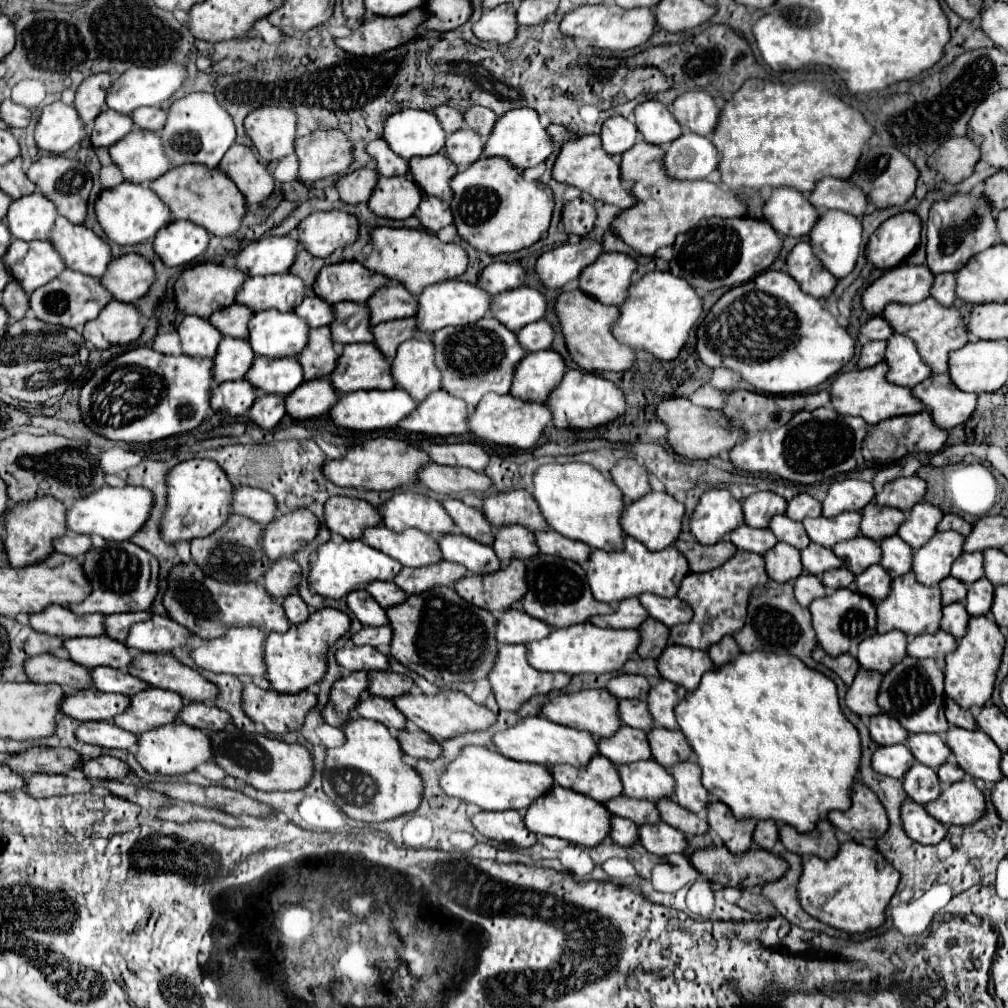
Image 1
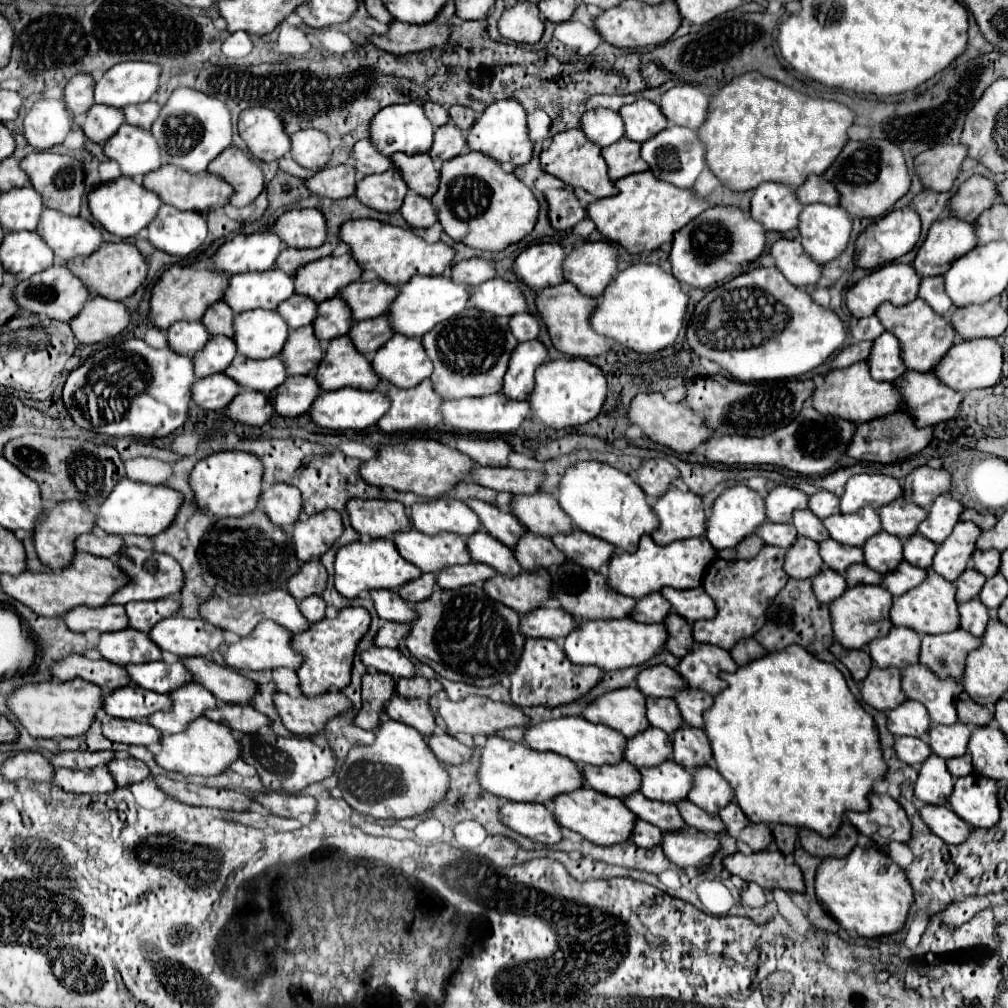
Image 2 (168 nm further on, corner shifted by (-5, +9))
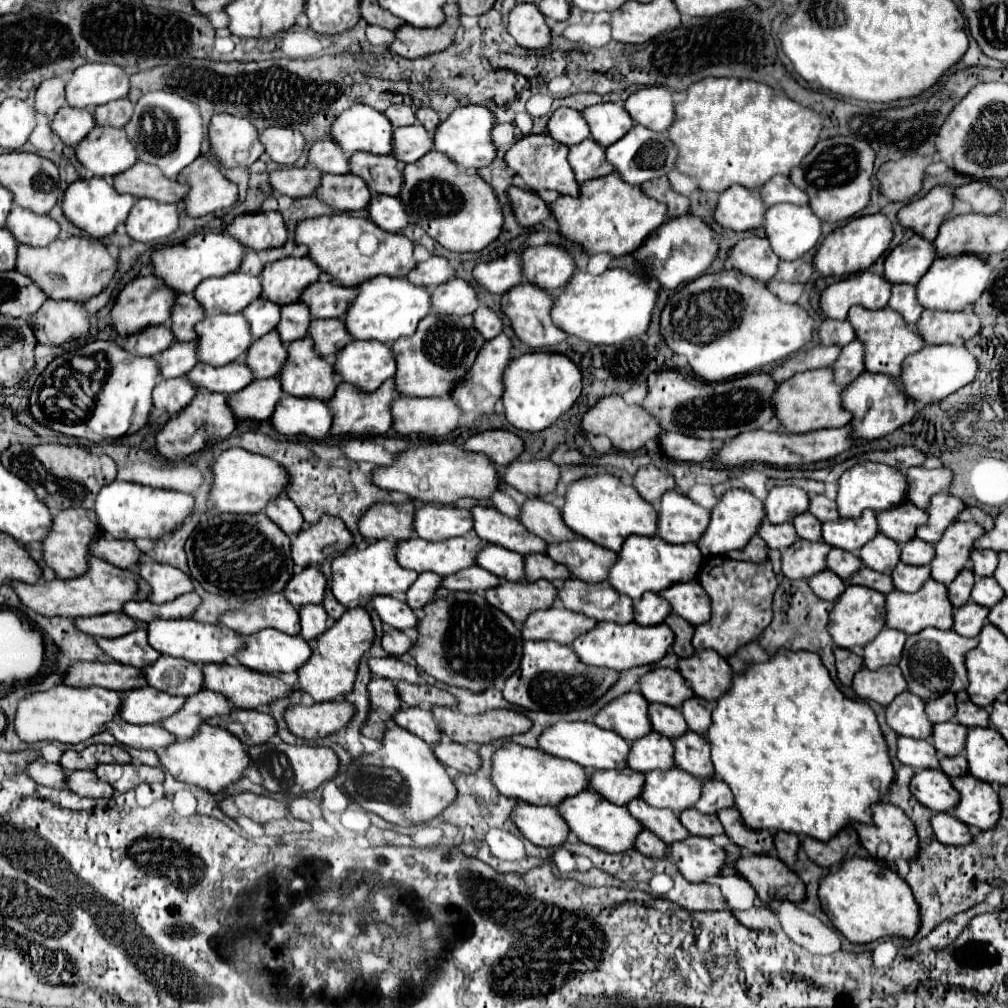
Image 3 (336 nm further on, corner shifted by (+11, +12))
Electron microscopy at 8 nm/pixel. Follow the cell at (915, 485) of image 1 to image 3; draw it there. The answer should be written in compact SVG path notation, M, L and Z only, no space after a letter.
M914 466L904 474L908 480L908 500L922 510L930 506L930 498L934 494L946 492L952 482L952 472L948 468L928 470L924 466Z

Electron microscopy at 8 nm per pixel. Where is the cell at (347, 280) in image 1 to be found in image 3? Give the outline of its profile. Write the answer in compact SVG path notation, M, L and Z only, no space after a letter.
M282 258L262 270L262 298L280 306L298 302L304 288L320 278L320 266L306 258Z

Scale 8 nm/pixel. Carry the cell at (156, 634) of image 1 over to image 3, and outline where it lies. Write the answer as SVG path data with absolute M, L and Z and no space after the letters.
M180 618L180 620L152 620L148 624L148 642L154 650L160 654L168 654L174 658L184 658L196 664L206 664L206 662L226 662L228 656L234 656L242 640L236 632L232 632L226 626L220 624L202 624L192 618Z

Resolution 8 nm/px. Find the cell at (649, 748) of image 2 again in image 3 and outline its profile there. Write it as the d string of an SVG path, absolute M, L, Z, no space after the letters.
M650 732L644 738L638 738L630 744L630 752L626 756L628 768L636 772L650 772L650 770L668 770L674 766L672 760L672 740Z

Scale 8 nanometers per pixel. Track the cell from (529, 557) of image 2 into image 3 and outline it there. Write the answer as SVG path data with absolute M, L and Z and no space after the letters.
M532 552L532 554L524 556L524 574L526 574L528 582L536 582L540 578L546 578L546 580L570 578L568 568L554 562L548 554L540 554L540 552Z

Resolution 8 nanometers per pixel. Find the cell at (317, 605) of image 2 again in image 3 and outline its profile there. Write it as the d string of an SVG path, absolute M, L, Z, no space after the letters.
M308 604L308 606L302 606L298 610L300 614L300 622L302 622L302 638L306 642L314 640L316 636L320 636L324 630L326 630L326 610L318 604Z

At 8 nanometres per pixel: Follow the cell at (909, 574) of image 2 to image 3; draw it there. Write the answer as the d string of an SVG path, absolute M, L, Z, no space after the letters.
M898 562L896 568L892 570L894 588L902 592L916 592L928 578L930 578L928 566L908 566L908 564Z

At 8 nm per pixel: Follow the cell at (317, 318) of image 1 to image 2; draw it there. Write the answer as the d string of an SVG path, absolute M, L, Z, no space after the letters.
M292 295L290 299L278 305L276 313L286 321L288 327L298 329L298 327L310 325L312 319L316 319L316 303L310 297Z

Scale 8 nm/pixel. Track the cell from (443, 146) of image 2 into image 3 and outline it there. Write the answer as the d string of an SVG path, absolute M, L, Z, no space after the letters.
M412 124L394 130L394 154L404 164L420 160L432 148L434 148L434 138L422 124Z

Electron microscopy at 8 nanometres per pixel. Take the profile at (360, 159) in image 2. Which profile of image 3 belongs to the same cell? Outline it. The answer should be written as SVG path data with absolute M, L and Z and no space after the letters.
M320 140L310 148L310 164L314 162L316 168L320 168L326 174L348 174L348 156L350 154L344 154L334 140Z

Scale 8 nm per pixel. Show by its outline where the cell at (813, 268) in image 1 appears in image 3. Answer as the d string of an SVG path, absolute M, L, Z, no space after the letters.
M744 238L730 252L728 260L732 266L760 282L768 282L778 272L778 256L772 252L772 246L766 238Z

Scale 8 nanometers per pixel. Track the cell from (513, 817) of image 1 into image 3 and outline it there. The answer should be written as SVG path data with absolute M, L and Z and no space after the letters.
M516 804L510 820L518 826L518 830L536 846L558 846L570 834L568 824L562 820L554 806L532 806L532 804Z

